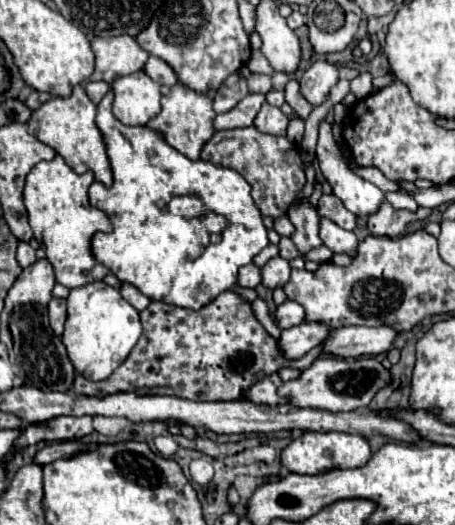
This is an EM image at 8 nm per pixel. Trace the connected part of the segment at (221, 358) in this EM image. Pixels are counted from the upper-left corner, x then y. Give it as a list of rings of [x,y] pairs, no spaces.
[[[232,290],[222,292],[218,298],[214,298],[210,304],[202,306],[200,310],[188,310],[170,306],[164,302],[150,302],[146,310],[140,312],[144,332],[118,370],[106,380],[92,382],[84,376],[76,376],[72,384],[72,392],[76,394],[114,394],[114,390],[142,390],[142,394],[178,394],[178,398],[190,398],[194,402],[224,402],[224,400],[240,400],[242,390],[250,386],[250,382],[256,382],[258,378],[266,374],[278,372],[280,366],[294,366],[298,370],[304,370],[310,366],[320,354],[322,348],[312,348],[306,356],[300,360],[286,360],[282,354],[278,354],[276,340],[268,336],[268,332],[262,328],[262,324],[254,318],[252,308],[248,302],[244,302],[238,294]]]

